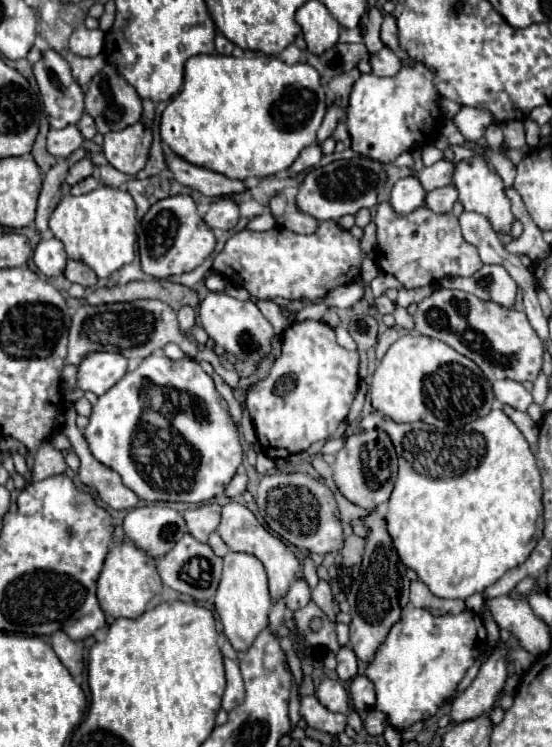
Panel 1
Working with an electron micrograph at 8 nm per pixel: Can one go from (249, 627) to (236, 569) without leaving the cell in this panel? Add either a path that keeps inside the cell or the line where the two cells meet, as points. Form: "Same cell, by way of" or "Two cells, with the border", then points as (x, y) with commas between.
Same cell, by way of (243, 599)

